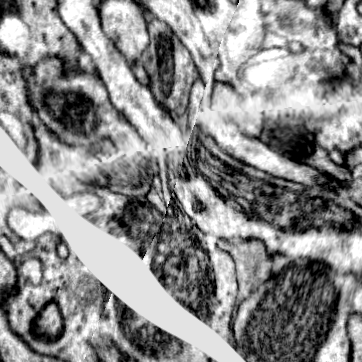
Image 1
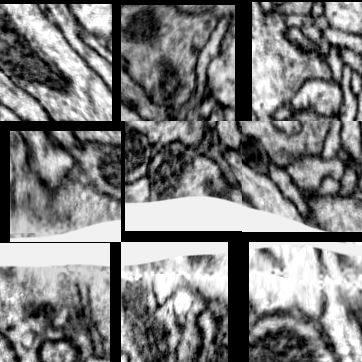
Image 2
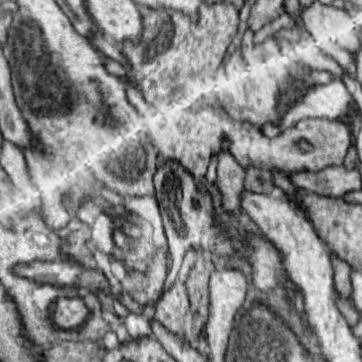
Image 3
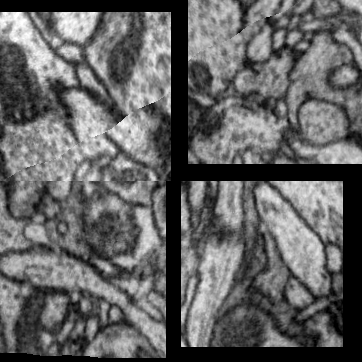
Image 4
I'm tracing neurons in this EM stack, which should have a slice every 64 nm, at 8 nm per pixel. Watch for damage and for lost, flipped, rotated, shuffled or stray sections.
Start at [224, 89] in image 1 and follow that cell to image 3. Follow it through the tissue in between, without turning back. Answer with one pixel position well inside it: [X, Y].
[230, 176]

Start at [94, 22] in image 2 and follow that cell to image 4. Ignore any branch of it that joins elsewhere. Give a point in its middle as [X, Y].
[80, 20]

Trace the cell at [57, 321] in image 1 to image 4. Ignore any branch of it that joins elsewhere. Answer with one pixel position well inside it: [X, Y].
[57, 305]

